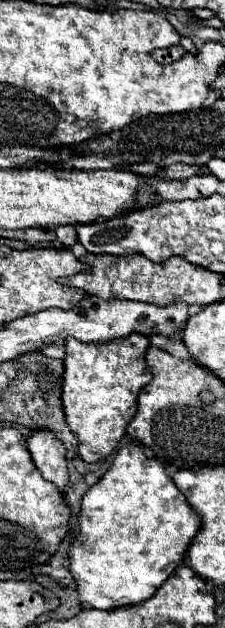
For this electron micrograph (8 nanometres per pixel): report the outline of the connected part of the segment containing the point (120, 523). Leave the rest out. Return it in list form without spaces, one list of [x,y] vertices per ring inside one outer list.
[[[122,446],[110,470],[82,498],[80,532],[70,546],[70,572],[78,586],[78,596],[86,608],[120,608],[140,604],[168,580],[180,566],[184,554],[200,530],[200,516],[176,488],[166,468],[156,458],[148,458],[140,446]]]

